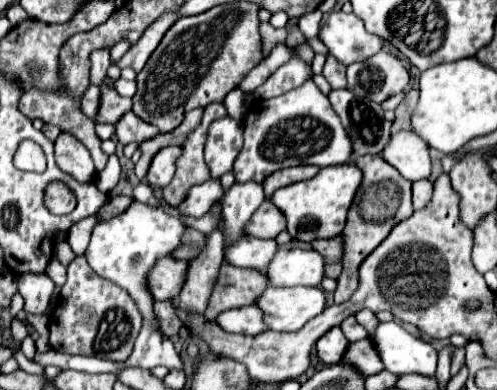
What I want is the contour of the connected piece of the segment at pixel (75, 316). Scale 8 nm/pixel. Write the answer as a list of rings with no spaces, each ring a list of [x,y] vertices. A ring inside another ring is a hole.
[[[77,256],[67,266],[67,282],[49,318],[53,350],[119,362],[131,354],[133,340],[137,338],[141,324],[143,316],[129,292],[119,288],[115,282],[97,276],[85,256]]]

